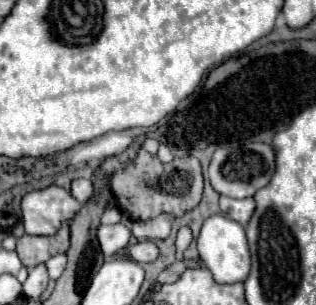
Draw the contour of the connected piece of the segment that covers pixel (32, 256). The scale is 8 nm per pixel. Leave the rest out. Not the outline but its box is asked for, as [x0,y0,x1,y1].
[17,223,69,267]

